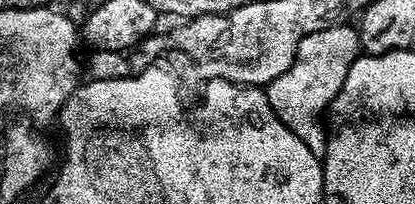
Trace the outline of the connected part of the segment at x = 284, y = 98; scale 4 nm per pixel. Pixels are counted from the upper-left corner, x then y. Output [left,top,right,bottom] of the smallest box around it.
[265,24,360,156]

